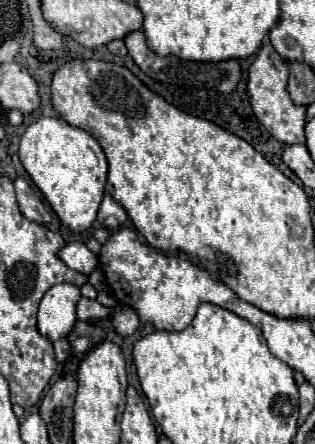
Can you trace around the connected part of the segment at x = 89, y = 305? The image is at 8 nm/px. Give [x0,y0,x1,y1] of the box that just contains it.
[76,297,113,321]

